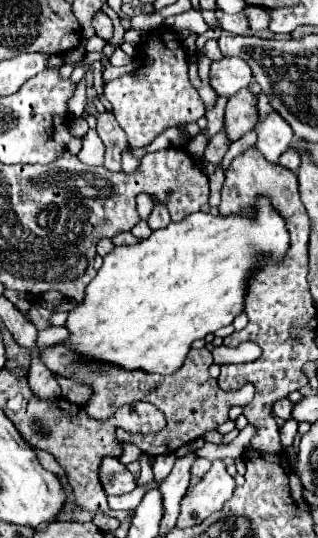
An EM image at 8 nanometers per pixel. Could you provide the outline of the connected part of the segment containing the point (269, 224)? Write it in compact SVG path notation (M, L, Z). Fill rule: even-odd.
M258 200L256 202L256 208L254 208L254 214L256 218L250 220L248 216L212 216L212 214L204 214L204 212L194 212L192 216L186 216L184 220L180 222L170 222L166 228L162 230L154 230L150 234L150 238L146 240L140 240L138 244L132 244L132 246L114 246L106 256L104 256L104 264L102 268L98 270L96 278L86 286L86 296L80 304L76 304L76 308L68 314L68 320L66 320L66 328L70 332L70 336L62 342L66 348L70 348L72 352L76 352L80 358L84 360L94 360L94 362L104 362L104 364L112 364L112 366L118 366L118 368L124 368L128 372L134 372L134 370L142 370L142 372L148 372L148 374L174 374L182 364L184 364L184 358L188 354L188 348L194 340L200 340L204 338L206 334L210 332L216 332L218 328L222 326L228 326L232 324L232 320L242 314L244 310L244 292L246 292L246 280L248 276L264 262L268 260L282 260L284 258L284 252L288 250L288 230L286 230L286 224L284 224L284 218L272 210L270 202L268 200Z

